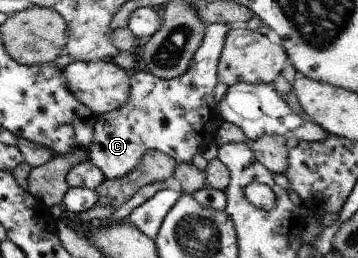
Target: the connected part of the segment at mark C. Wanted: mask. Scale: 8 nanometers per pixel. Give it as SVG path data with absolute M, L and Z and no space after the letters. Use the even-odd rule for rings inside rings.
M223 22L206 25L205 36L189 68L177 78L160 79L141 67L131 73L129 102L119 110L98 115L93 126L93 144L87 150L89 160L107 179L129 174L147 150L159 150L176 162L191 163L194 154L207 148L223 122L215 102L215 86L227 32L229 25Z

